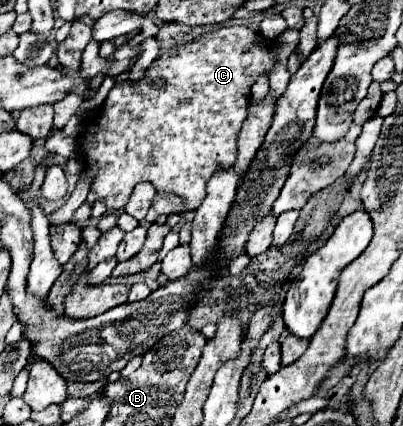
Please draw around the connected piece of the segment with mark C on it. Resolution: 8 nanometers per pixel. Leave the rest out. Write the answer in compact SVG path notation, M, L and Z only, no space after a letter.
M228 26L228 28L220 28L220 30L214 30L214 32L208 32L208 34L202 34L200 38L192 40L192 42L186 42L182 46L172 46L164 56L156 58L150 68L146 70L144 78L140 80L124 80L124 82L116 82L114 88L108 92L106 100L102 102L100 108L96 108L94 112L90 114L84 114L82 116L82 132L78 136L78 158L82 160L84 164L84 172L88 172L92 176L92 184L90 184L90 190L98 196L98 200L102 200L106 204L108 210L120 210L126 206L134 186L138 182L152 182L156 186L156 190L160 192L174 192L178 196L182 196L186 200L186 210L194 210L200 206L200 200L204 200L206 196L206 182L208 178L220 170L220 168L228 168L234 164L236 160L236 132L240 132L240 124L244 120L244 112L248 108L248 100L250 100L250 86L256 82L256 76L260 72L270 72L272 64L274 64L274 48L264 48L260 50L256 46L256 40L260 38L258 32L246 28L246 26Z

